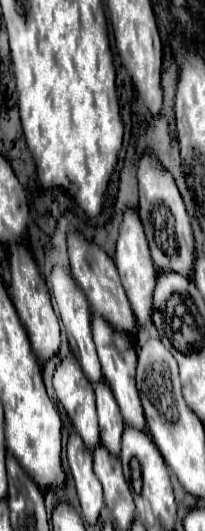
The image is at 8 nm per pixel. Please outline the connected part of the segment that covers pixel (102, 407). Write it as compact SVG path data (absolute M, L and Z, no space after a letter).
M95 383L95 397L97 397L97 417L99 417L99 433L101 433L101 445L111 453L119 455L119 439L123 435L125 423L119 415L119 407L115 407L115 397L111 395L111 389L107 383Z

